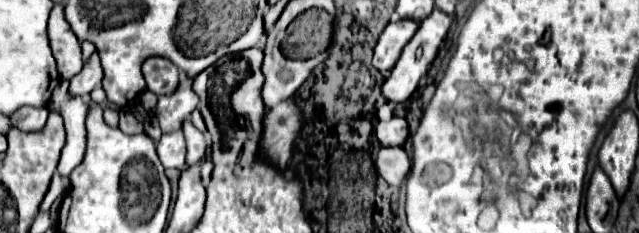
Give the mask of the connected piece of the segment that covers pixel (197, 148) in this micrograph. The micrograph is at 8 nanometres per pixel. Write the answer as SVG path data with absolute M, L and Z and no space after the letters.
M190 118L184 120L182 124L182 130L184 130L184 138L186 138L186 164L194 164L196 160L200 160L204 156L204 150L206 150L206 140L202 136L202 132L198 128L194 128L194 124L190 122Z

